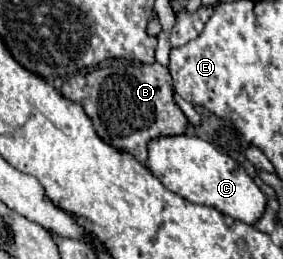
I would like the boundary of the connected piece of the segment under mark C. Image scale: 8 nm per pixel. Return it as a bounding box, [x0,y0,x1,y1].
[149,136,267,224]

